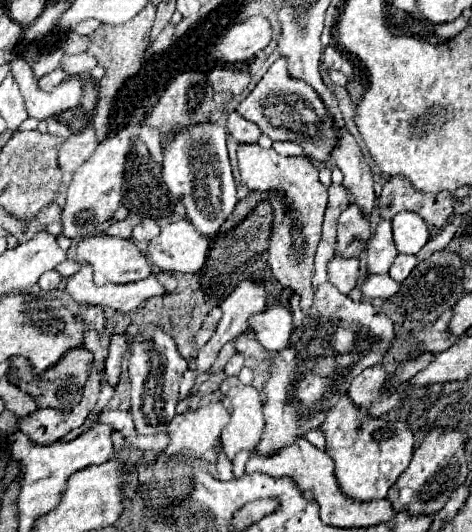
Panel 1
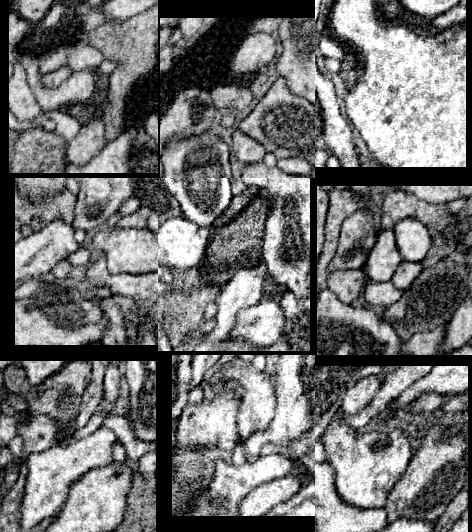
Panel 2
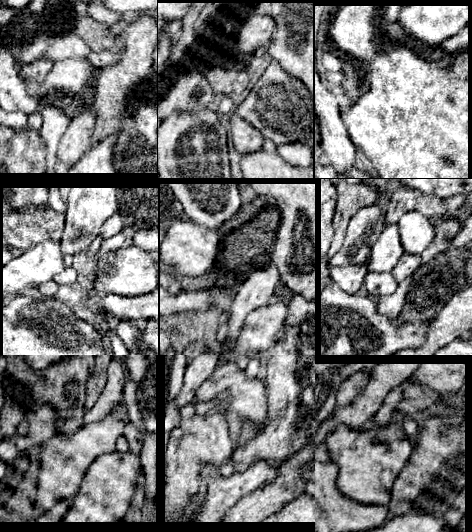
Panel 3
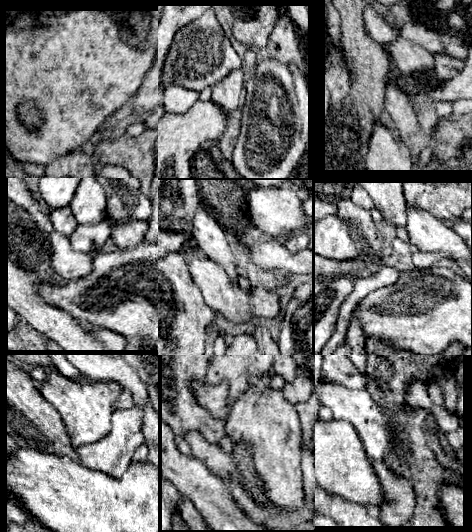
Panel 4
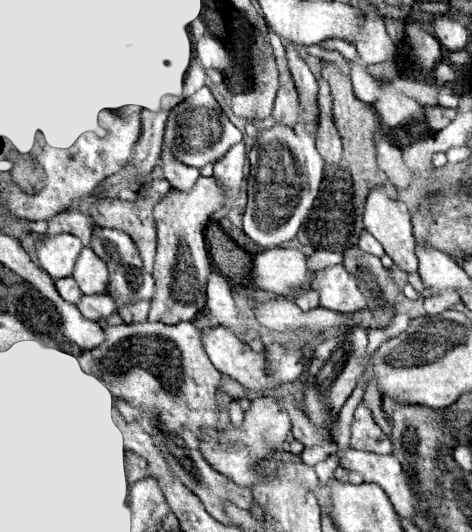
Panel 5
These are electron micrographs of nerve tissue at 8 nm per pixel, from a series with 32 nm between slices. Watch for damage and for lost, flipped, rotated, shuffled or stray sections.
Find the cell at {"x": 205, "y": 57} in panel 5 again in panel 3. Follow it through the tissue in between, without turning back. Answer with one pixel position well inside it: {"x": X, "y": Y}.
{"x": 257, "y": 31}

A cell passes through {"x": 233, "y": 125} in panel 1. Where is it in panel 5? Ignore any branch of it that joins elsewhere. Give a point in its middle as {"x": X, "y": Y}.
{"x": 227, "y": 173}

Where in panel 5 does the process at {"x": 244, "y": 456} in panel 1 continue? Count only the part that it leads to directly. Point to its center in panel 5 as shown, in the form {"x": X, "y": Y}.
{"x": 163, "y": 367}

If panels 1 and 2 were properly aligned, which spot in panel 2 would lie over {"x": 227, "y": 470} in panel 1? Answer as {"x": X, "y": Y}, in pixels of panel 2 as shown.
{"x": 241, "y": 453}

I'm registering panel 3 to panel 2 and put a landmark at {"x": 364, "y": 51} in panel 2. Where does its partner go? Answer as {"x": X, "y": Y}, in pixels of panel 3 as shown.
{"x": 366, "y": 68}

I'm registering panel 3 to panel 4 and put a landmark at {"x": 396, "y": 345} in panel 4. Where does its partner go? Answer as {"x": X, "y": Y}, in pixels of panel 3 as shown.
{"x": 68, "y": 361}

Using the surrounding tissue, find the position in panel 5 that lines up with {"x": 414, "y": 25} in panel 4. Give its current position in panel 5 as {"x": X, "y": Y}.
{"x": 402, "y": 79}

